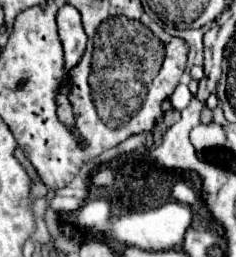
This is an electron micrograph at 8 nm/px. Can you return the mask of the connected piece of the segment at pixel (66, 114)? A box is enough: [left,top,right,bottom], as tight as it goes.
[58,85,76,131]

